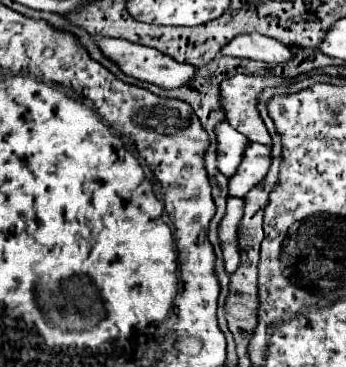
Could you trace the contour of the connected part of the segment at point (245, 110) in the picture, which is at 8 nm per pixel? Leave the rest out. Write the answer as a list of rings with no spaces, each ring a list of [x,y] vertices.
[[[235,75],[219,85],[219,101],[225,113],[225,121],[239,133],[247,135],[249,141],[261,145],[269,145],[271,137],[265,129],[265,123],[259,119],[255,99],[259,91],[269,85],[277,85],[277,79],[259,75]]]

